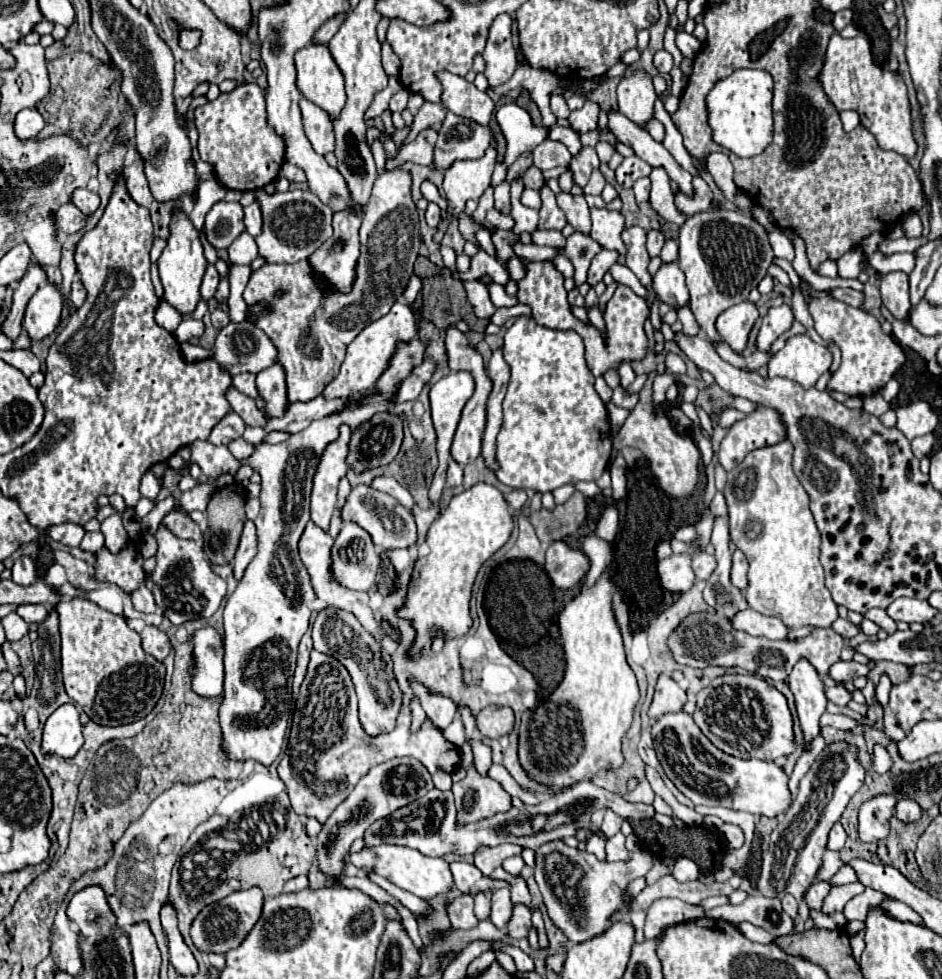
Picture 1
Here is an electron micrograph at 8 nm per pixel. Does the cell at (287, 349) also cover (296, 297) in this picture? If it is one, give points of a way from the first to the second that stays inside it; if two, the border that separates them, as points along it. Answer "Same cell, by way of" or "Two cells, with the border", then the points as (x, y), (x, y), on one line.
Same cell, by way of (307, 309)

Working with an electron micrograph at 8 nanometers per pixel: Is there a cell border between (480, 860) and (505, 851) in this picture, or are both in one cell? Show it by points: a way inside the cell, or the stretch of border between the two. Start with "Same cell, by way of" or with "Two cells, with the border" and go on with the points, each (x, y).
Same cell, by way of (492, 856)

